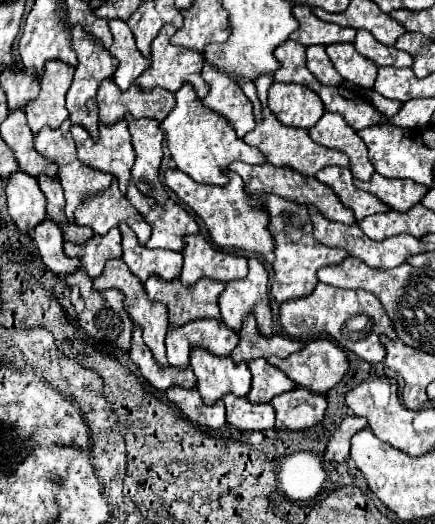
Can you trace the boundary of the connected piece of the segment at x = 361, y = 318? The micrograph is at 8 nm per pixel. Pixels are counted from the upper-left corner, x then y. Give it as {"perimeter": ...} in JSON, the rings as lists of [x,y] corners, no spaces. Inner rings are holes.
{"perimeter":[[[319,282],[315,290],[305,298],[283,302],[279,306],[277,322],[281,330],[291,338],[329,336],[343,350],[351,350],[365,362],[383,360],[385,352],[383,352],[383,344],[379,342],[379,336],[391,330],[389,316],[385,314],[381,302],[373,294],[365,290],[345,290],[337,286],[327,286],[323,282]]]}

